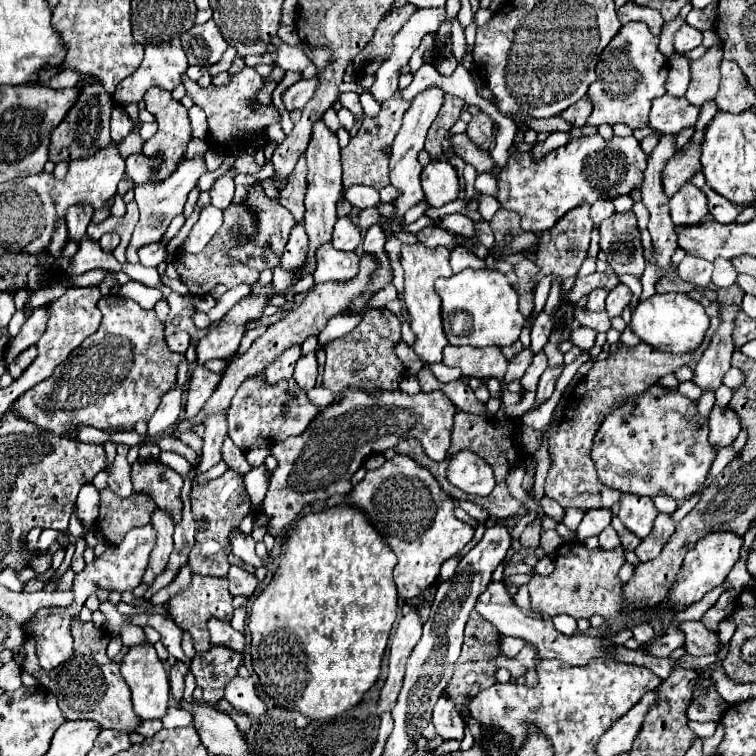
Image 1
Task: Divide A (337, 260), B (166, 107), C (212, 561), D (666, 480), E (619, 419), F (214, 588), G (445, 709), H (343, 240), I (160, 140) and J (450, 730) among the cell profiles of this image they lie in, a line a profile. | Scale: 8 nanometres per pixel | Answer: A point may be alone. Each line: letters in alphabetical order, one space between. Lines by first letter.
A
B I
C
D E
F
G J
H

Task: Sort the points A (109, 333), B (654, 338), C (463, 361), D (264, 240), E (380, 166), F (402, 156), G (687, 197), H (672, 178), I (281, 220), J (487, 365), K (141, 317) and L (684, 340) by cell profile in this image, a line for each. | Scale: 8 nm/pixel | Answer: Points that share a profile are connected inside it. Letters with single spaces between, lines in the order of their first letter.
A K
B L
C J
D I
E
F
G
H

